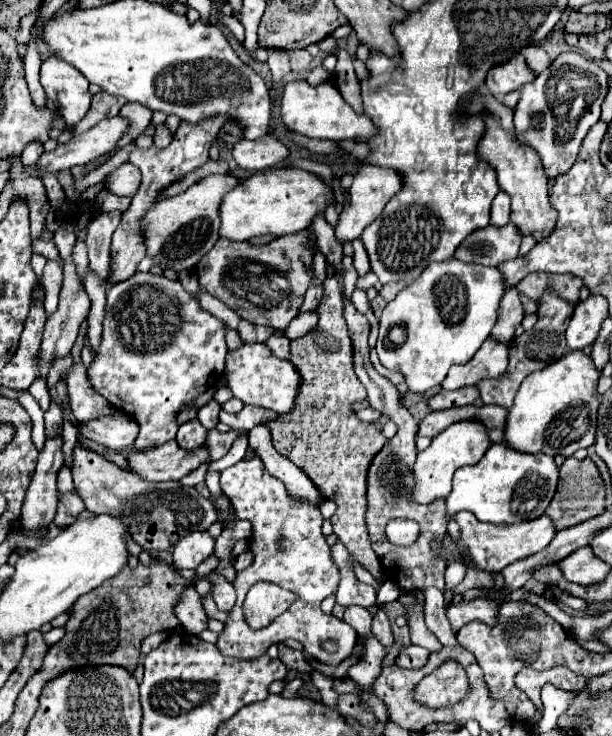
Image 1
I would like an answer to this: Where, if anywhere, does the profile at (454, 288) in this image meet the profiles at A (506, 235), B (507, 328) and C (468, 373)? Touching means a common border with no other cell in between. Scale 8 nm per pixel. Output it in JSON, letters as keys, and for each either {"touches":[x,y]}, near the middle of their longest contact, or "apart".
{"A":{"touches":[474,263]},"B":{"touches":[498,311]},"C":{"touches":[465,362]}}

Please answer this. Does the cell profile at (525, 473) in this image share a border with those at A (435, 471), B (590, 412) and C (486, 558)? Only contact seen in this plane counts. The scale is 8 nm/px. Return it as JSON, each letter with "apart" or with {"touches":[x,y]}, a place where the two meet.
{"A":{"touches":[464,465]},"B":{"touches":[527,451]},"C":{"touches":[496,523]}}

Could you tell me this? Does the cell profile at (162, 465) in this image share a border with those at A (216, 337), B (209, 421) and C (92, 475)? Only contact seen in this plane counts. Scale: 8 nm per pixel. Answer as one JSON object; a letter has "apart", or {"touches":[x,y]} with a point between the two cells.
{"A":{"touches":[154,446]},"B":"apart","C":{"touches":[149,480]}}

